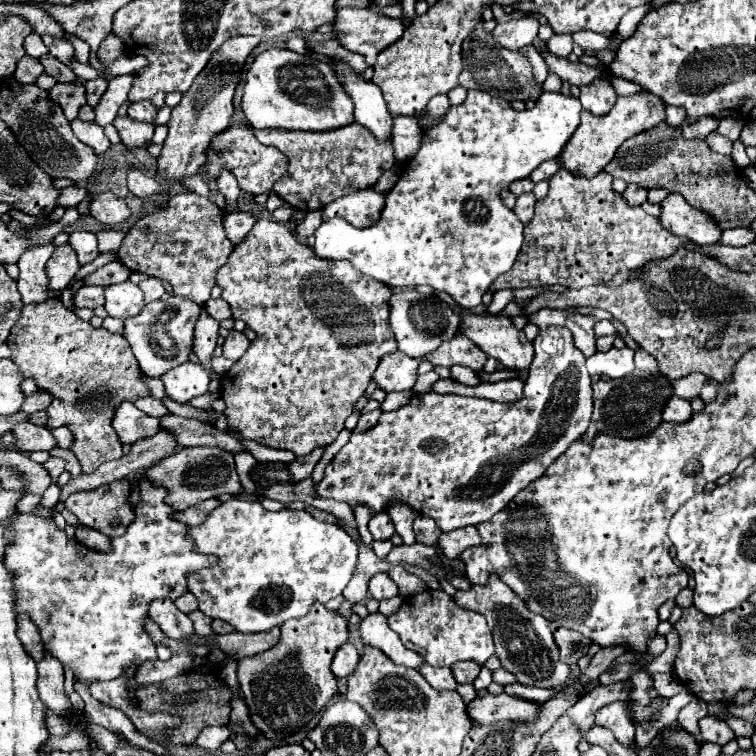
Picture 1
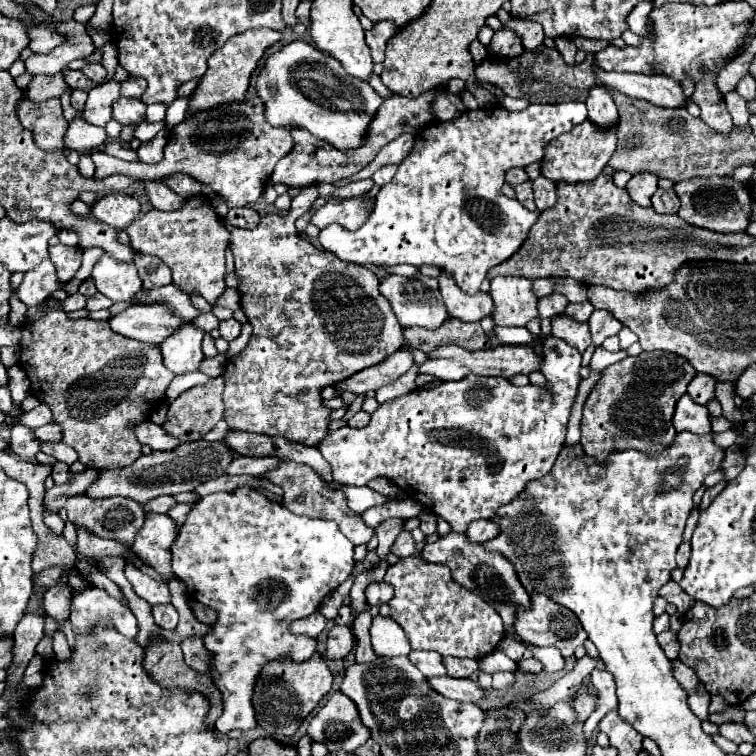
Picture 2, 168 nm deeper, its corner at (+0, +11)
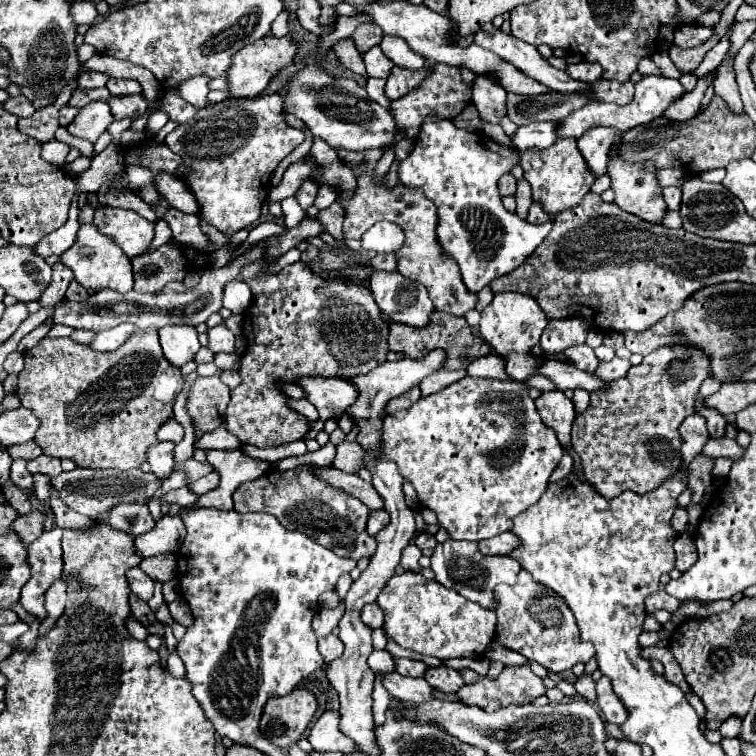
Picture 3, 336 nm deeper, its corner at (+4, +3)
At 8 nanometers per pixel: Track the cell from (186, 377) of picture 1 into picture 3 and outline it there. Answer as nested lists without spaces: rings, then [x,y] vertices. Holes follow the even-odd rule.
[[[166,325],[158,333],[164,357],[168,359],[170,365],[182,367],[188,361],[194,361],[200,343],[198,343],[198,333],[192,325]]]

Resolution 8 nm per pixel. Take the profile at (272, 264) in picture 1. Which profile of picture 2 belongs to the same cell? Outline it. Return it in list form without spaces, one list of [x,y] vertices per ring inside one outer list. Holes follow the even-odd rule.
[[[266,215],[252,231],[226,223],[224,227],[230,231],[230,251],[240,277],[240,305],[254,327],[254,335],[244,351],[238,357],[230,357],[226,363],[224,419],[230,429],[236,431],[272,437],[280,435],[288,441],[316,447],[328,433],[326,427],[330,423],[330,409],[322,405],[320,397],[322,387],[334,385],[338,379],[346,379],[366,367],[372,367],[398,351],[404,341],[402,327],[388,301],[378,291],[378,277],[364,265],[340,261],[336,255],[316,249],[308,239],[296,233],[294,217]]]

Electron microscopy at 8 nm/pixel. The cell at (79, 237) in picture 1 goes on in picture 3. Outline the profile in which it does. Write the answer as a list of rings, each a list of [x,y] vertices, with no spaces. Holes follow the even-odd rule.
[[[74,203],[70,207],[70,215],[68,215],[68,221],[64,223],[64,227],[56,229],[52,235],[44,237],[38,245],[36,245],[36,253],[40,253],[42,257],[48,257],[48,255],[62,255],[66,253],[72,243],[76,241],[76,231],[80,227],[80,221],[78,221],[78,205]]]

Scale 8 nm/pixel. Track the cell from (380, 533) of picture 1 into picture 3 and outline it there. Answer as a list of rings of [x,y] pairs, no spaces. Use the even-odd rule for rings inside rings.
[[[380,509],[380,511],[370,511],[368,523],[366,523],[366,531],[368,531],[368,535],[378,533],[386,523],[388,523],[388,513],[386,513],[384,509]]]

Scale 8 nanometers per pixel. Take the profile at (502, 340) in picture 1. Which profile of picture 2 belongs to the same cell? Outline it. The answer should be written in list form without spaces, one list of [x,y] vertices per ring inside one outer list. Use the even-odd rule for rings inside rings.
[[[444,271],[440,273],[438,283],[440,283],[440,293],[442,293],[442,299],[444,299],[444,305],[446,305],[446,309],[452,317],[458,317],[462,321],[472,323],[472,321],[480,321],[482,317],[492,315],[490,293],[480,291],[476,295],[468,295]]]

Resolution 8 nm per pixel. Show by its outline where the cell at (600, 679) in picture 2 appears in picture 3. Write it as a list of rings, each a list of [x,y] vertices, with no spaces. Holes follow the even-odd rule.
[[[602,677],[596,681],[596,693],[598,693],[598,707],[604,714],[608,723],[622,725],[624,717],[626,717],[626,709],[624,705],[620,705],[620,699],[616,697],[616,693],[612,693],[612,685],[608,681],[608,677]]]

